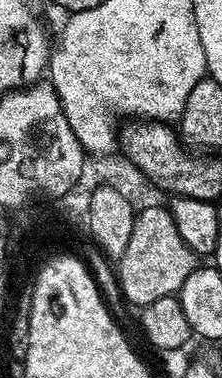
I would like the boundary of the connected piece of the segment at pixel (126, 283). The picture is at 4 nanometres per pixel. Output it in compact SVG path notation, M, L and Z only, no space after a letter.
M164 205L146 210L136 211L131 228L131 241L127 243L127 252L119 260L121 266L121 290L129 302L134 302L137 308L151 304L152 301L163 297L176 295L183 288L183 280L191 276L193 270L198 269L199 255L187 244L183 244L183 236L179 236L179 228L175 228L175 220L169 215Z

